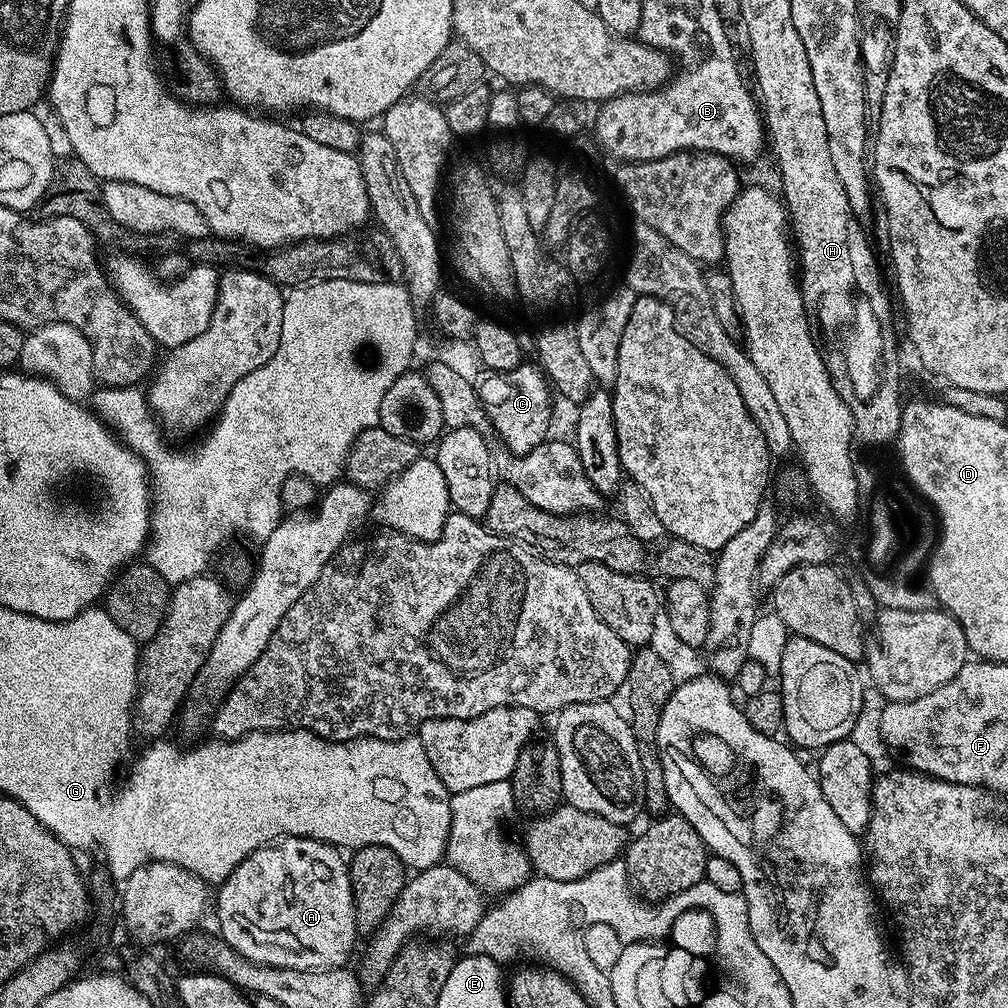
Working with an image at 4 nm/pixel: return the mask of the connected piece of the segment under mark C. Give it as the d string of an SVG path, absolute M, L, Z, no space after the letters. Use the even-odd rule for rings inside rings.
M522 362L509 372L485 375L484 381L476 384L476 393L490 422L492 431L505 449L514 456L530 454L537 446L549 439L548 427L552 424L552 396L550 385L541 369Z

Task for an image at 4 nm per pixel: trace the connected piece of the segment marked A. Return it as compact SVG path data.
M286 836L265 848L254 850L219 885L214 896L216 920L220 923L218 935L238 954L255 964L268 964L271 968L294 970L320 970L347 965L348 955L356 944L358 929L352 897L352 883L348 877L348 864L331 844L312 840L308 836Z

